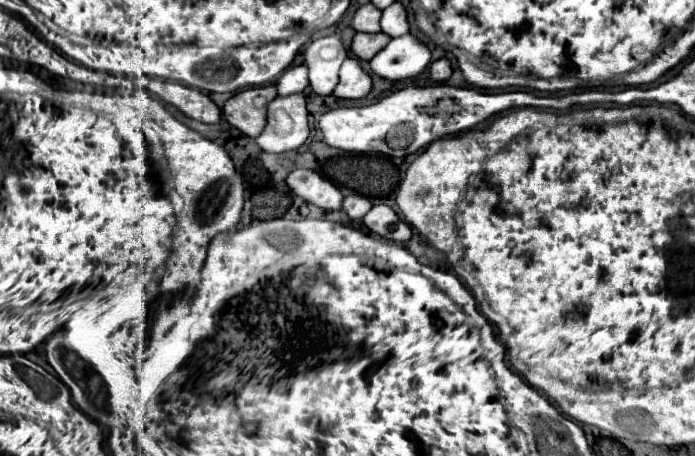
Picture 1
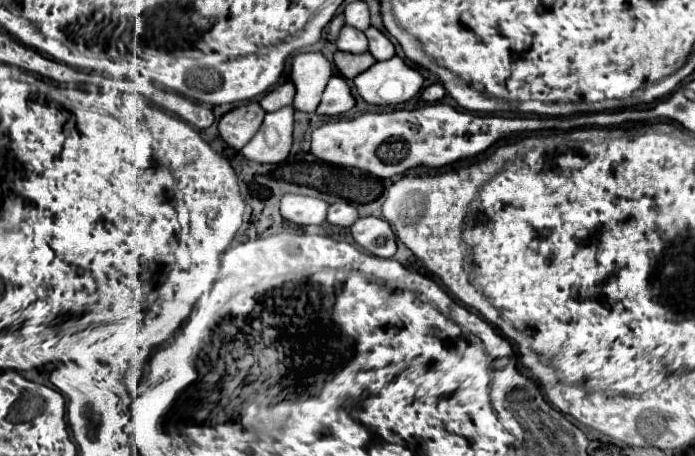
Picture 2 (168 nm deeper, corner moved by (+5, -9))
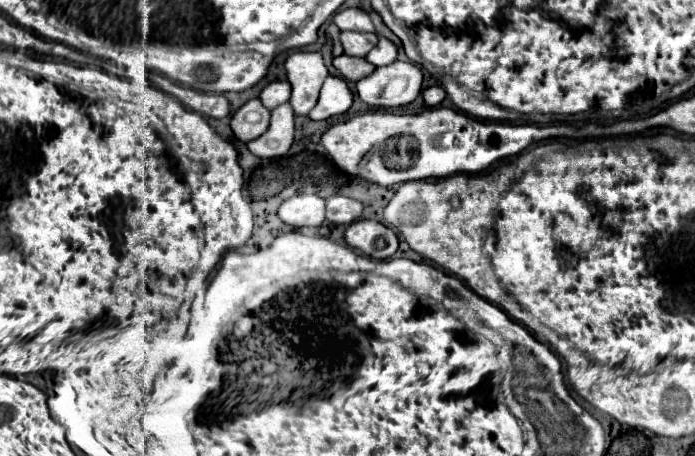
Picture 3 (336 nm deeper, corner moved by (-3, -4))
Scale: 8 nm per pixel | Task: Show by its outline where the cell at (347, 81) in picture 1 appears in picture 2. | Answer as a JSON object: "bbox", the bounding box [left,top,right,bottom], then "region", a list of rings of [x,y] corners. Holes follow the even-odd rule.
{"bbox":[315,75,355,115],"region":[[[333,75],[321,95],[321,103],[315,109],[317,115],[341,115],[355,105],[347,81],[339,75]]]}

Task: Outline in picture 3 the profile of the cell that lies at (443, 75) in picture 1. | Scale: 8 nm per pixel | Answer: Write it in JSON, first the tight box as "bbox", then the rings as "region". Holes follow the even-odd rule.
{"bbox":[423,86,445,106],"region":[[[431,86],[423,92],[423,100],[427,106],[437,106],[445,98],[445,90],[441,86]]]}

